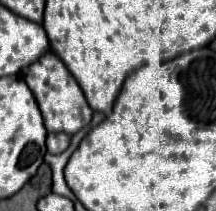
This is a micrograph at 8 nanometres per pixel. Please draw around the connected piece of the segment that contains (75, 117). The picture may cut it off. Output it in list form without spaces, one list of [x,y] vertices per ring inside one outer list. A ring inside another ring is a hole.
[[[47,52],[45,56],[41,56],[41,60],[37,60],[37,64],[31,64],[31,66],[23,68],[21,76],[27,82],[27,86],[31,88],[33,96],[39,104],[39,110],[43,114],[47,132],[75,134],[91,122],[93,110],[89,108],[83,90],[79,88],[77,80],[71,76],[67,66],[59,60],[59,56],[55,52]]]

